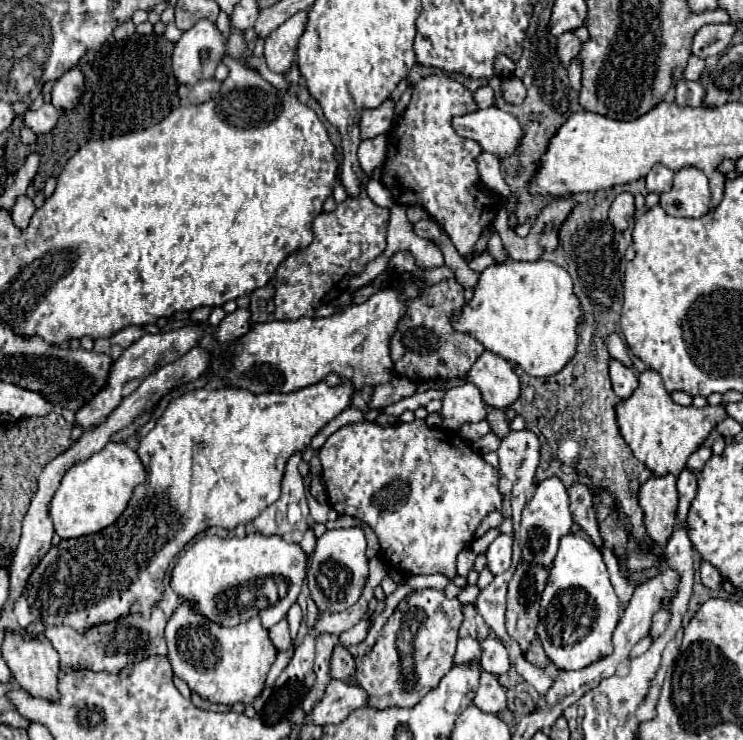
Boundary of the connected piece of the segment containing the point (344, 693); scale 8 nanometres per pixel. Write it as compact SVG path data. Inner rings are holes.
M330 680L322 700L318 700L314 708L304 716L304 724L340 724L350 712L366 706L366 700L368 696L366 692L362 692L362 688L348 686L340 680Z

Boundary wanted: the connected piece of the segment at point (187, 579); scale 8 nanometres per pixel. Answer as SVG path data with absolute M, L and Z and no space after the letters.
M256 532L244 538L222 538L218 534L206 534L192 542L180 554L170 574L170 586L182 600L190 602L196 614L220 626L232 628L248 622L254 612L244 606L242 612L238 612L238 608L234 608L234 612L222 612L222 608L218 608L218 592L230 592L230 588L238 588L238 584L250 584L250 580L266 580L266 576L274 576L278 602L268 604L266 608L262 608L262 612L258 612L262 626L272 628L286 616L288 608L296 602L306 576L306 564L308 560L302 548L298 544L288 544L282 536L262 536Z

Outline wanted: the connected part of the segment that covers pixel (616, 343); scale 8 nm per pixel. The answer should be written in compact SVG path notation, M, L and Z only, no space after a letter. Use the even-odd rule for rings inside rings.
M610 334L610 336L608 336L608 340L606 340L606 344L608 344L608 352L610 352L610 356L612 356L612 358L616 358L616 360L620 360L622 364L630 366L630 358L628 358L626 346L624 346L624 342L620 340L620 336L618 336L618 334Z

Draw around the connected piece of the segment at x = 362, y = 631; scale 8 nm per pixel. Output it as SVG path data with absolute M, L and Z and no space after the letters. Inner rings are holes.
M370 614L370 618L366 618L366 620L360 620L360 622L358 622L354 628L350 628L350 630L342 632L338 642L340 642L342 646L352 646L352 644L362 642L362 640L366 638L368 630L372 628L372 616L374 616L374 614Z

